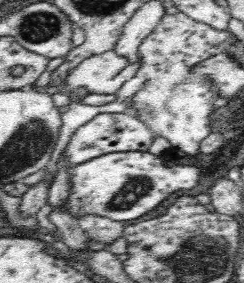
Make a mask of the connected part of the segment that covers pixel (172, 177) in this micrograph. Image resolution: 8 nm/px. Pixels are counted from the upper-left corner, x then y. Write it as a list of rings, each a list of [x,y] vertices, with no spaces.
[[[141,150],[107,153],[71,169],[71,197],[67,210],[79,217],[93,213],[126,222],[147,215],[175,191],[192,189],[197,185],[199,171],[185,164],[163,165],[162,159]]]

